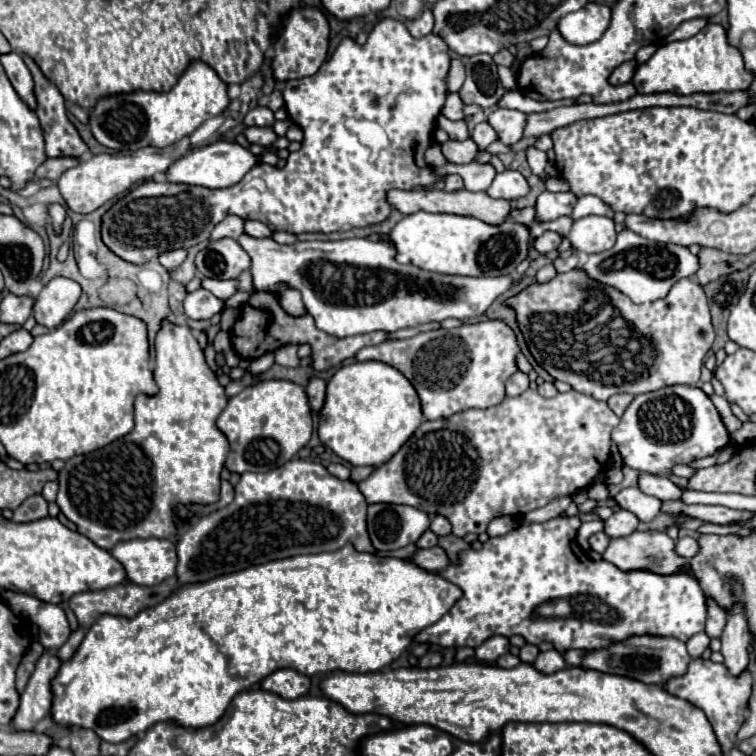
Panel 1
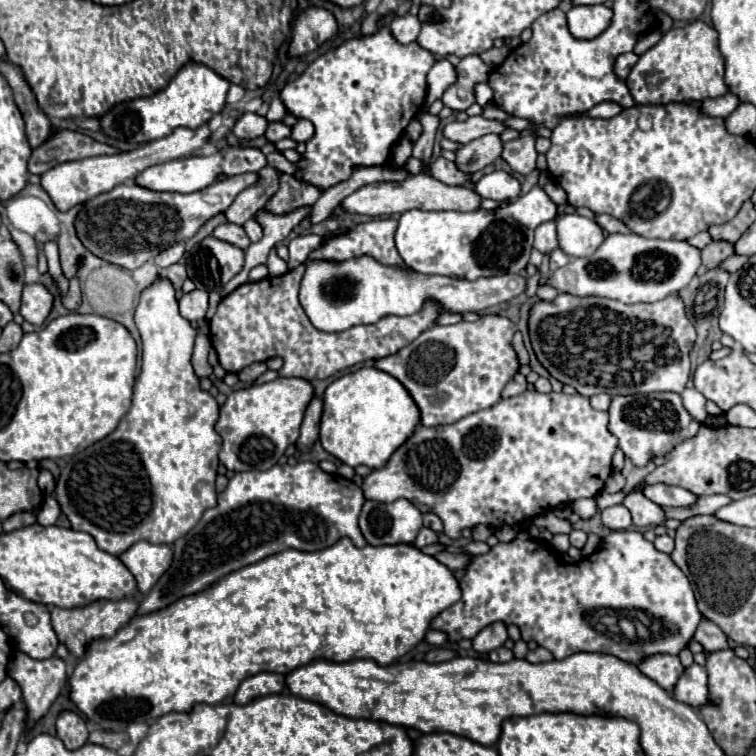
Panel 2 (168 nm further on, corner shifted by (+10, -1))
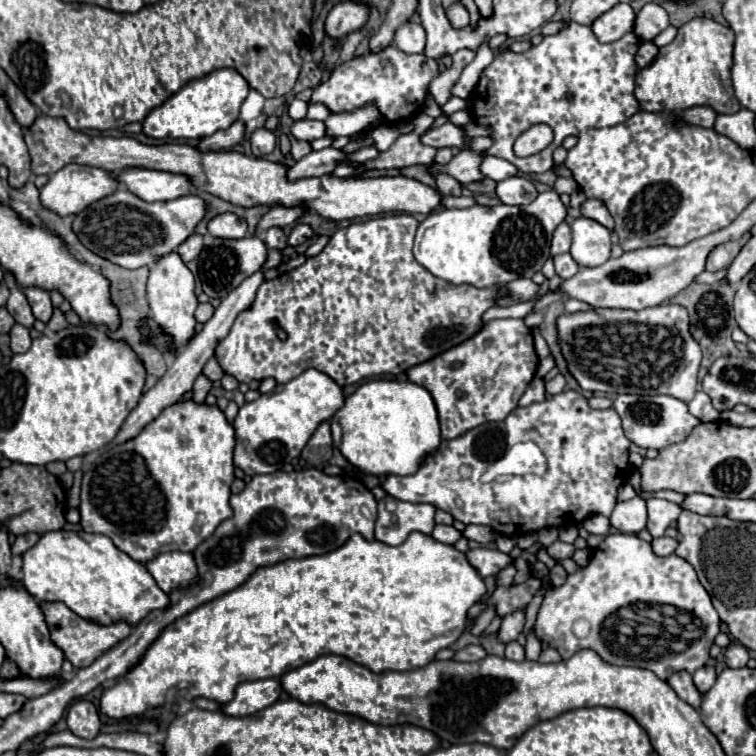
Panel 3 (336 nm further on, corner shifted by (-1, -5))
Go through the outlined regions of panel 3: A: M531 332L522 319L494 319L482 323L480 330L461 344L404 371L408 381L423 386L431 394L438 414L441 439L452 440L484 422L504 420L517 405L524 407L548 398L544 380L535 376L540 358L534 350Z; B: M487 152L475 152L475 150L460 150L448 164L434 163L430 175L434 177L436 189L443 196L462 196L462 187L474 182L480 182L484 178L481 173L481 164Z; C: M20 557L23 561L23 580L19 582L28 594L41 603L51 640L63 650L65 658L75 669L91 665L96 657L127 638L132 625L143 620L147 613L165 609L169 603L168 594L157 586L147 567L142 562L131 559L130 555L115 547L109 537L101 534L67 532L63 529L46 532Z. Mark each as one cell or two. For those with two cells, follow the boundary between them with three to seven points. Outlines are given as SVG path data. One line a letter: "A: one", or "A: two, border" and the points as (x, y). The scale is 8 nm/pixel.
A: two, border (535, 376), (520, 395), (518, 404)
B: two, border (433, 176), (438, 172), (445, 172), (452, 175), (463, 185)
C: two, border (42, 605), (45, 602), (58, 601), (86, 619), (103, 624), (123, 619), (131, 625)

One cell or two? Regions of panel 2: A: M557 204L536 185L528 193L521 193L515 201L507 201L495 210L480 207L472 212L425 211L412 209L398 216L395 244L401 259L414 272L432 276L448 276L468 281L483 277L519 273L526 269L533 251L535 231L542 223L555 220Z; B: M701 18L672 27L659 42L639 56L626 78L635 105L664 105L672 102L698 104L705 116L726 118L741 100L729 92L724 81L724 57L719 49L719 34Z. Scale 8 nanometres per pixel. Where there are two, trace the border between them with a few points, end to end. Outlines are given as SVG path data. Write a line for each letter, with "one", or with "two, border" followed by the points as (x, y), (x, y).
A: one
B: two, border (728, 91), (717, 97), (707, 97), (698, 104)

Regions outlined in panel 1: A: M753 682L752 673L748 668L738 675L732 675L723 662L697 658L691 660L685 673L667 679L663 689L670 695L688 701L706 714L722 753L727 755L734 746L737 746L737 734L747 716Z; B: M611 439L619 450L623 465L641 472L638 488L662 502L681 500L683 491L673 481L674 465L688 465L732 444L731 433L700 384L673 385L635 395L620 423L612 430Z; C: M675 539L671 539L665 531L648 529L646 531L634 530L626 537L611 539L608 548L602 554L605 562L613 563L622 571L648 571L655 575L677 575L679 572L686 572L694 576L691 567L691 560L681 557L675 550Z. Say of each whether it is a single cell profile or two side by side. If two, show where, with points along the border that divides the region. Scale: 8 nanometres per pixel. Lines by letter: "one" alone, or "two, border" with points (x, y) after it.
A: one
B: two, border (641, 472), (645, 471), (668, 476), (672, 479)
C: one

